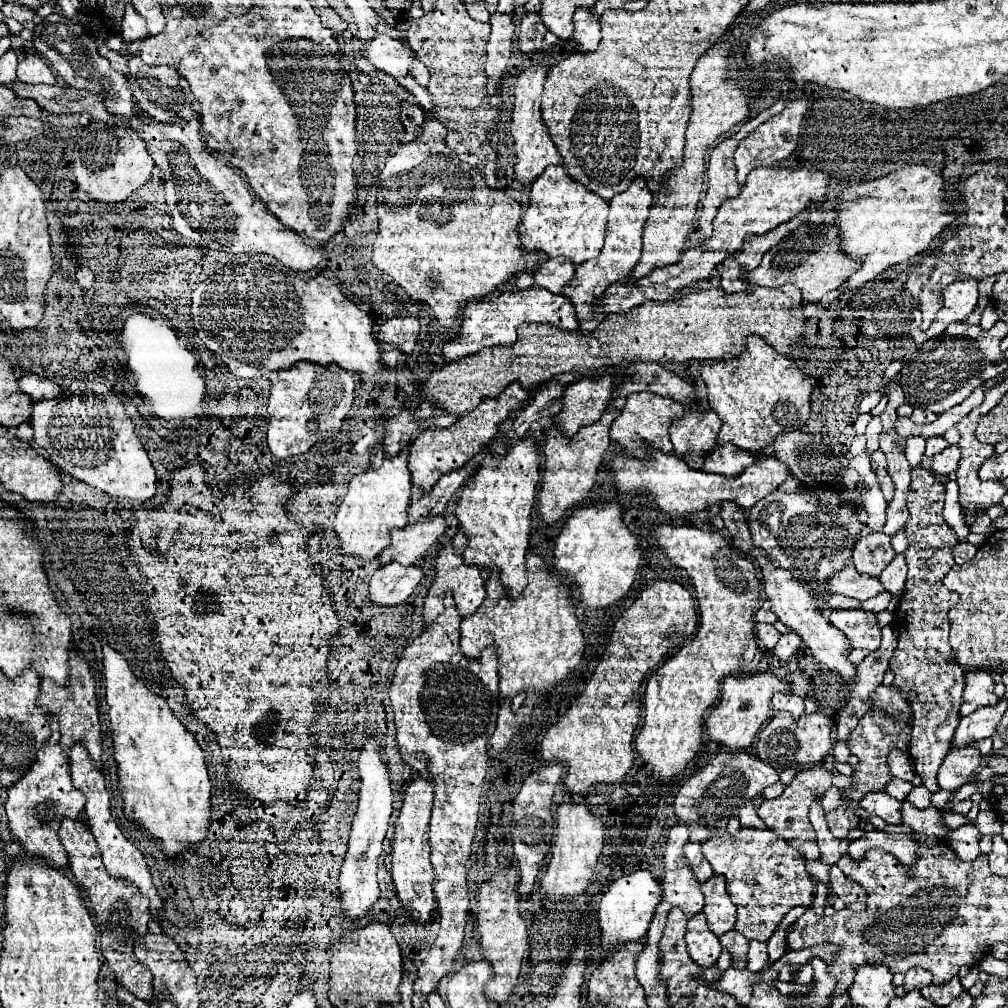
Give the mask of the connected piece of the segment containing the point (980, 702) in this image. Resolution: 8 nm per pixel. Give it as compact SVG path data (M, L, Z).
M975 670L965 674L965 692L963 692L963 704L961 704L961 716L971 714L973 710L981 706L995 706L999 698L993 692L995 682L991 680L989 672Z

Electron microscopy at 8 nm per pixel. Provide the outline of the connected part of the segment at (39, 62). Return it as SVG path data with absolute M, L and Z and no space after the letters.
M29 54L19 62L17 78L25 84L55 84L55 74L37 54Z

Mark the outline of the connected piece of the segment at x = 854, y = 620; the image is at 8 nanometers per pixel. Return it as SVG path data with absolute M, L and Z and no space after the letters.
M861 608L833 610L829 620L847 636L851 644L851 652L847 654L849 662L859 664L867 654L879 648L881 630L877 628L877 616L873 612L865 612Z

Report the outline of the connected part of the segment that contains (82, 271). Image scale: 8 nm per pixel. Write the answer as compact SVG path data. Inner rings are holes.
M79 268L75 273L75 280L83 290L93 287L93 272L89 268Z

